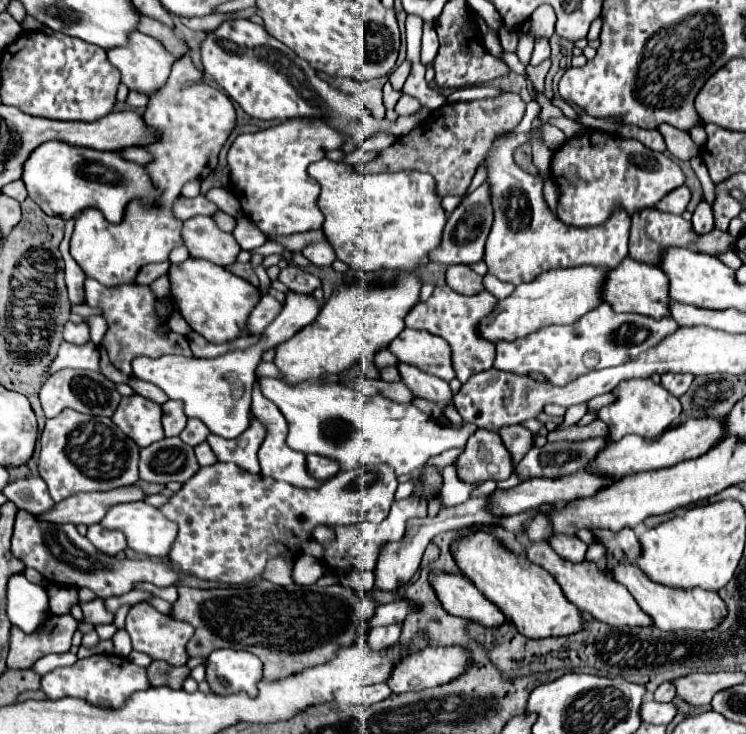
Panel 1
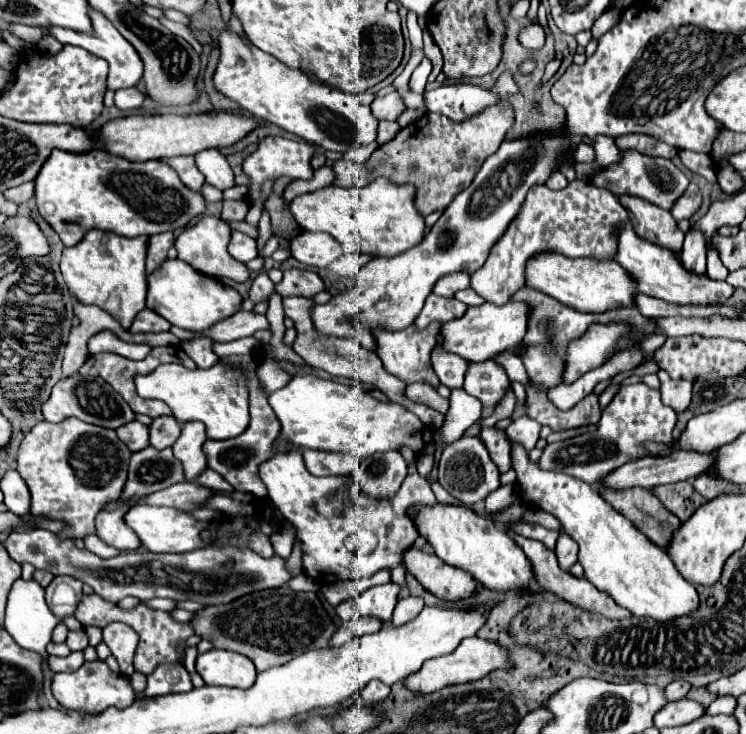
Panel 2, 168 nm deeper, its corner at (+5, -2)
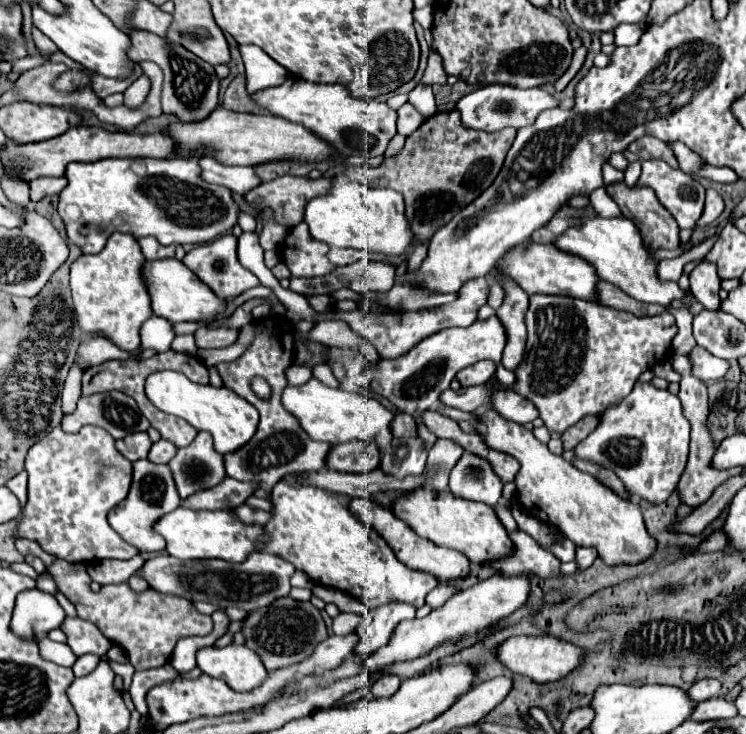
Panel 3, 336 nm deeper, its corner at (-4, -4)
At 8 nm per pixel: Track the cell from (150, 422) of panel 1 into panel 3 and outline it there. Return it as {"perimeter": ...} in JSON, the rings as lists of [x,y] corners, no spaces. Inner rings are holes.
{"perimeter":[[[135,433],[135,435],[127,435],[119,441],[115,441],[117,451],[129,459],[129,461],[139,461],[143,457],[147,457],[149,449],[151,449],[151,441],[147,433]]]}

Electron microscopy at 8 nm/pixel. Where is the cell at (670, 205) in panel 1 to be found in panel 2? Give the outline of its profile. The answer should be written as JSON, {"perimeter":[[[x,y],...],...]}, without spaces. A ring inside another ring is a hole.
{"perimeter":[[[690,183],[688,189],[684,191],[684,195],[678,197],[678,201],[674,203],[674,207],[670,209],[670,213],[672,213],[672,217],[674,217],[676,221],[680,221],[680,219],[690,219],[692,213],[700,207],[700,203],[702,203],[700,191],[698,191],[698,187],[696,187],[694,183]]]}

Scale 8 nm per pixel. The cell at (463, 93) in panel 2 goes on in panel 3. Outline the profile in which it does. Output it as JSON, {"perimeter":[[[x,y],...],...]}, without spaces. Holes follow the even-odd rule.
{"perimeter":[[[485,85],[475,89],[473,93],[461,97],[457,101],[457,109],[461,113],[461,119],[467,127],[471,129],[481,129],[481,131],[499,131],[503,127],[529,127],[531,123],[535,123],[537,115],[545,109],[555,109],[559,107],[559,101],[555,97],[551,97],[549,93],[545,93],[543,89],[517,89],[517,87],[509,87],[509,85]]]}

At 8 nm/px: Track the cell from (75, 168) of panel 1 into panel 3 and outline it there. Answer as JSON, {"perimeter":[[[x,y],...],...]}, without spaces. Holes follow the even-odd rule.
{"perimeter":[[[127,157],[127,159],[101,159],[99,163],[71,163],[67,167],[67,179],[69,179],[69,185],[61,191],[61,201],[59,201],[59,215],[67,227],[67,235],[69,239],[79,245],[83,249],[83,253],[99,253],[107,239],[115,233],[115,231],[121,231],[121,233],[129,233],[137,239],[141,237],[155,237],[161,245],[201,245],[201,243],[211,243],[213,239],[225,235],[229,229],[233,229],[237,225],[237,217],[239,217],[239,205],[233,201],[233,193],[223,187],[223,185],[213,185],[213,183],[207,183],[201,179],[201,167],[195,159],[139,159],[139,157]],[[119,217],[123,219],[121,225],[113,225],[113,219]]]}

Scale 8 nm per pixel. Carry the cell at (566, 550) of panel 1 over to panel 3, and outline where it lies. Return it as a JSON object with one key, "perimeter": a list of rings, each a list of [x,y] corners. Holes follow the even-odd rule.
{"perimeter":[[[577,547],[577,565],[587,569],[597,559],[597,555],[599,553],[593,547]]]}

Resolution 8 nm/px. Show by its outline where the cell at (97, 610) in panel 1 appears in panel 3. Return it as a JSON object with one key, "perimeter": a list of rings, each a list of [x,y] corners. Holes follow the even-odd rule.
{"perimeter":[[[53,561],[47,571],[55,579],[59,591],[77,607],[77,615],[81,619],[91,621],[99,627],[99,631],[115,645],[119,645],[125,655],[129,657],[129,663],[141,671],[151,667],[161,667],[171,659],[171,653],[175,649],[175,643],[189,635],[209,635],[213,631],[213,621],[209,615],[201,615],[193,601],[179,597],[179,595],[165,595],[155,589],[145,589],[141,593],[135,593],[129,583],[117,583],[117,585],[103,585],[99,593],[93,593],[89,589],[91,577],[85,567],[73,565],[67,561]]]}

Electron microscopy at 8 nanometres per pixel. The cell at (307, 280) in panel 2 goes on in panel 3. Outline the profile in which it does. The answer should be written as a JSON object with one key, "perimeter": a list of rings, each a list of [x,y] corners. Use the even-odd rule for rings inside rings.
{"perimeter":[[[305,223],[291,227],[283,245],[279,247],[281,261],[289,267],[293,277],[321,277],[335,269],[327,259],[329,245],[313,239]]]}

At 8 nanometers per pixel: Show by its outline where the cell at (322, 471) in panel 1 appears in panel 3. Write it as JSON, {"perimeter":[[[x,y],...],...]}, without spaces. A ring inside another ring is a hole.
{"perimeter":[[[373,441],[341,443],[335,445],[327,455],[327,467],[335,471],[347,471],[347,473],[367,473],[377,469],[379,463],[381,463],[381,453]]]}

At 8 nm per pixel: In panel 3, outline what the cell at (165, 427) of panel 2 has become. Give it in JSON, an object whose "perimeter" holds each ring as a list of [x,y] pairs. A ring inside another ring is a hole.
{"perimeter":[[[159,439],[159,441],[151,447],[147,459],[149,459],[151,463],[169,463],[169,459],[175,455],[175,451],[177,451],[177,447],[175,447],[173,443],[167,443],[165,439]]]}

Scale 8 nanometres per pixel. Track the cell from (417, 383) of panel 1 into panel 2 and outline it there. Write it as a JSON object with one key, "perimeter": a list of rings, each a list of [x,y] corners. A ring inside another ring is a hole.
{"perimeter":[[[412,325],[402,329],[402,331],[382,331],[378,329],[378,333],[372,333],[376,337],[376,355],[382,359],[384,367],[398,379],[402,379],[404,383],[428,383],[432,387],[438,387],[440,381],[430,365],[430,349],[434,349],[434,333],[438,331],[438,325],[430,325],[430,329],[424,331],[416,331]]]}

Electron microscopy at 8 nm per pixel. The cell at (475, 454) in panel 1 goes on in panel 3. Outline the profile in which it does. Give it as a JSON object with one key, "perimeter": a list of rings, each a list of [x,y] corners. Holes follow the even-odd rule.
{"perimeter":[[[463,453],[459,463],[451,469],[449,491],[461,499],[481,501],[485,505],[497,505],[501,499],[503,483],[491,471],[491,465],[471,453]]]}

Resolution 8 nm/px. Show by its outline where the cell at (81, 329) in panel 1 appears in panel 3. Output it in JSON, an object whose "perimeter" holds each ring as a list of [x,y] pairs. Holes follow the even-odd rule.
{"perimeter":[[[73,365],[71,371],[69,371],[69,377],[65,381],[65,389],[61,393],[63,415],[75,411],[75,405],[77,405],[77,401],[81,397],[81,375],[83,375],[83,371],[79,371],[79,367]]]}

